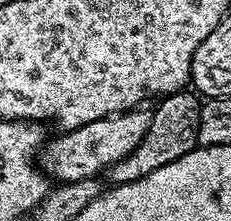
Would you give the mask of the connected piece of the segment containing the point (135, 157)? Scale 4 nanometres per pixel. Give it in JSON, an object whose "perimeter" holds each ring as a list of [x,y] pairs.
{"perimeter":[[[193,90],[172,92],[170,96],[164,97],[156,105],[158,108],[152,109],[153,121],[143,142],[139,142],[139,146],[131,150],[131,154],[127,154],[123,162],[115,162],[115,166],[109,168],[108,183],[116,186],[127,182],[139,182],[139,178],[147,178],[151,170],[159,170],[159,166],[167,166],[167,162],[175,162],[175,158],[183,158],[183,154],[198,147],[202,103],[202,97]]]}

